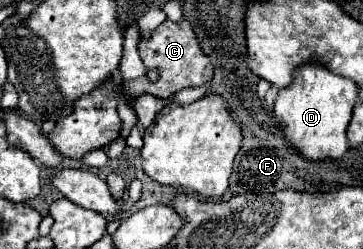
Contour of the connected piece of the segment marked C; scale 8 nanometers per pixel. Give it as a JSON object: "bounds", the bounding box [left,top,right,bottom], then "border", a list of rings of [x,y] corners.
{"bounds":[119,19,213,99],"border":[[[181,19],[177,23],[173,21],[163,21],[149,39],[141,39],[137,43],[139,55],[143,59],[143,65],[147,69],[159,69],[161,71],[161,79],[157,83],[151,83],[147,77],[137,77],[129,83],[121,83],[119,91],[123,93],[123,97],[133,97],[137,99],[139,95],[143,95],[145,91],[151,91],[153,97],[159,99],[167,99],[173,93],[185,89],[185,87],[197,87],[203,85],[205,81],[209,81],[213,77],[213,63],[211,59],[201,51],[199,41],[195,37],[195,31],[191,27],[191,23],[187,19]]]}

